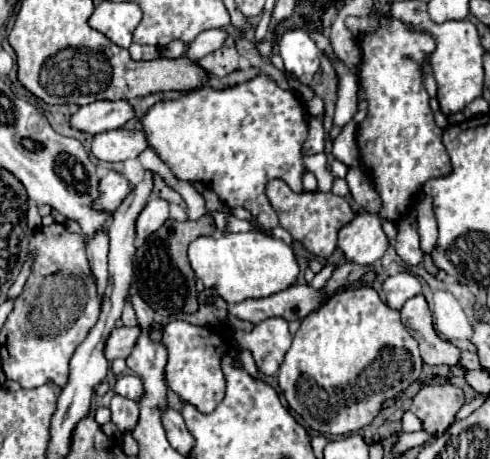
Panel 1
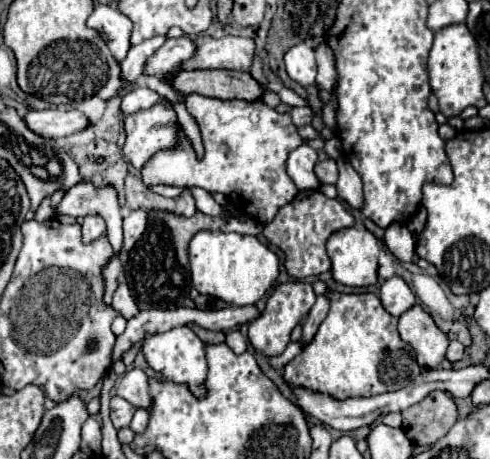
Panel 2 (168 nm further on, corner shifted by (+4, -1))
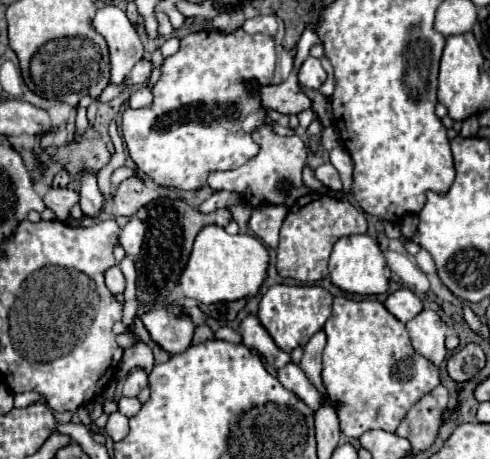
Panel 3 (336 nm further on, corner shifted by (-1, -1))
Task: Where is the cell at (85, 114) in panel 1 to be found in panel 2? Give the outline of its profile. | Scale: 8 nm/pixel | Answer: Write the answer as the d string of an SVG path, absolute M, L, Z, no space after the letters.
M49 108L49 110L31 110L25 114L27 126L45 138L65 138L73 136L77 132L83 132L91 126L89 118L77 110L61 110L61 108Z

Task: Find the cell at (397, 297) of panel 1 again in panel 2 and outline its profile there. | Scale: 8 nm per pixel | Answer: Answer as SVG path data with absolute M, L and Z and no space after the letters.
M393 276L381 284L381 302L389 314L399 318L417 302L417 298L411 286L401 276Z

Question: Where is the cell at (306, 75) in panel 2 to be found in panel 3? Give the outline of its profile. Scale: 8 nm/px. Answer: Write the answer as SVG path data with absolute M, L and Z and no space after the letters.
M308 58L302 68L300 68L300 74L298 74L298 82L300 86L304 88L312 88L312 90L318 90L326 80L326 70L322 68L320 60L318 58Z

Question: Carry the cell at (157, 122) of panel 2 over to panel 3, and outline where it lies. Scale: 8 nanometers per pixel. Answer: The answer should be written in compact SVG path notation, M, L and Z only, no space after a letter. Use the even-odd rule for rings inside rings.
M242 28L234 30L234 32L220 32L220 30L212 30L212 32L192 32L188 36L184 36L180 40L180 50L166 58L164 60L164 66L162 66L162 74L160 74L160 80L152 86L152 94L154 94L154 100L150 106L146 108L140 108L140 110L132 110L132 108L126 108L124 114L122 114L122 138L126 142L126 148L130 152L130 158L134 160L138 172L146 178L150 178L156 186L170 186L170 188L180 188L180 190L200 190L206 186L206 180L208 180L208 174L212 172L218 172L218 170L234 170L238 166L242 166L244 162L248 162L250 158L254 158L260 150L260 146L256 144L256 140L252 138L252 134L264 126L264 124L270 124L272 130L281 136L292 136L295 134L294 130L291 128L282 128L280 124L276 124L264 110L262 102L260 102L260 94L256 88L248 88L246 82L256 82L258 86L268 86L272 84L272 78L274 78L274 66L276 66L276 48L274 48L274 40L266 34L246 34ZM172 112L178 112L178 118L198 118L198 122L182 122L182 120L174 120L170 114Z

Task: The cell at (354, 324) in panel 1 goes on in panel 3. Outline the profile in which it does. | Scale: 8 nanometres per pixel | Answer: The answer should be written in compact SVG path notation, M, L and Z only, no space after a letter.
M342 296L334 298L332 314L324 326L326 332L326 348L322 352L324 370L322 380L330 394L330 398L336 402L340 430L347 437L358 439L366 430L382 429L386 432L394 432L398 424L402 422L406 412L432 388L440 384L440 370L432 362L428 362L422 356L414 356L414 348L410 346L408 330L406 326L396 320L384 304L378 300L346 300Z

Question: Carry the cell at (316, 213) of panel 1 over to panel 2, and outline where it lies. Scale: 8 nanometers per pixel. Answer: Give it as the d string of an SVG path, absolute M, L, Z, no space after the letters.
M305 190L305 192L299 192L289 204L279 208L273 222L263 226L263 236L285 252L285 268L289 276L293 276L295 280L301 280L301 278L319 276L331 270L331 260L327 258L325 242L335 230L341 230L353 224L355 224L355 218L343 206L343 202L339 202L337 198L327 198L319 190Z

